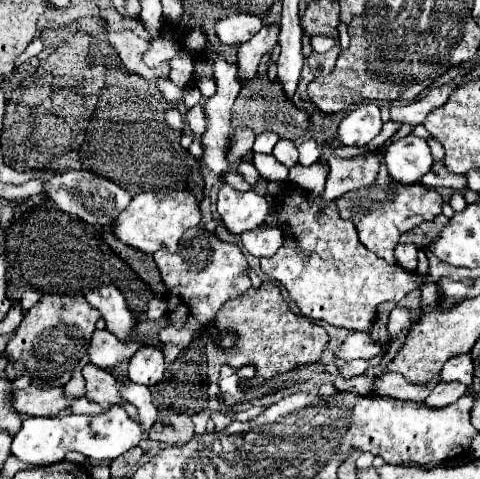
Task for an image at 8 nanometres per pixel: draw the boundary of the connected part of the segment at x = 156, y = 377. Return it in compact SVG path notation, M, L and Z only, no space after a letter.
M144 344L130 360L130 380L144 386L154 386L164 376L164 356L160 348Z

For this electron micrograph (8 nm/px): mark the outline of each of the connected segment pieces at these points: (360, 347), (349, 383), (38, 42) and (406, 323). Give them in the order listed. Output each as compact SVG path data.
M350 332L348 338L336 350L338 358L342 358L342 360L354 360L354 358L370 360L370 358L374 358L378 354L386 354L386 352L388 352L386 342L376 342L376 340L372 340L370 334L364 334L364 332Z
M336 376L332 384L336 386L336 390L352 392L352 394L358 394L358 396L374 396L376 394L374 376L356 376L356 378L350 378L350 380Z
M39 37L37 39L34 39L29 44L24 54L20 54L20 58L16 58L16 60L14 60L14 68L22 66L22 64L24 64L26 60L28 60L30 57L37 56L42 50L43 50L42 38Z
M394 308L392 314L390 314L390 320L388 320L388 332L390 332L390 338L394 338L402 328L410 328L412 326L412 316L406 308Z

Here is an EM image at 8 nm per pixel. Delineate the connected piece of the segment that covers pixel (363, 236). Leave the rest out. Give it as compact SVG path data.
M384 162L372 186L350 190L336 200L340 218L354 220L360 242L370 252L384 258L388 264L396 264L394 248L398 246L398 238L404 232L416 228L420 222L432 222L442 212L442 204L444 200L434 188L428 188L424 184L396 184L392 176L388 176Z

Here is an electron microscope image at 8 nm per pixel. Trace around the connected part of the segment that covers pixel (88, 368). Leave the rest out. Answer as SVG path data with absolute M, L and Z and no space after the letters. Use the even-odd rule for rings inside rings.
M86 364L82 368L82 376L86 380L86 398L90 402L100 404L104 410L112 408L112 404L124 404L120 392L118 392L118 384L116 378L104 370L104 368L96 368L94 364Z

